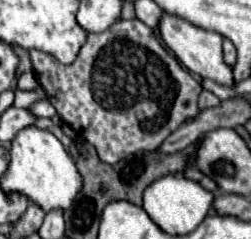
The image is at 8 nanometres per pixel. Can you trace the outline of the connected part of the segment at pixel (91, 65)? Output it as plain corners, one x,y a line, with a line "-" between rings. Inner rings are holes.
119,19
117,25
109,31
89,33
77,61
71,65
61,65
51,55
35,49
29,51
29,55
35,79
39,81
47,99
57,109
57,115
67,125
71,125
71,129
79,137
89,141
105,163
117,163
137,151
155,151
179,127
179,123
199,113
199,81
175,59
175,55
167,51
159,35
151,27
143,25
139,19

